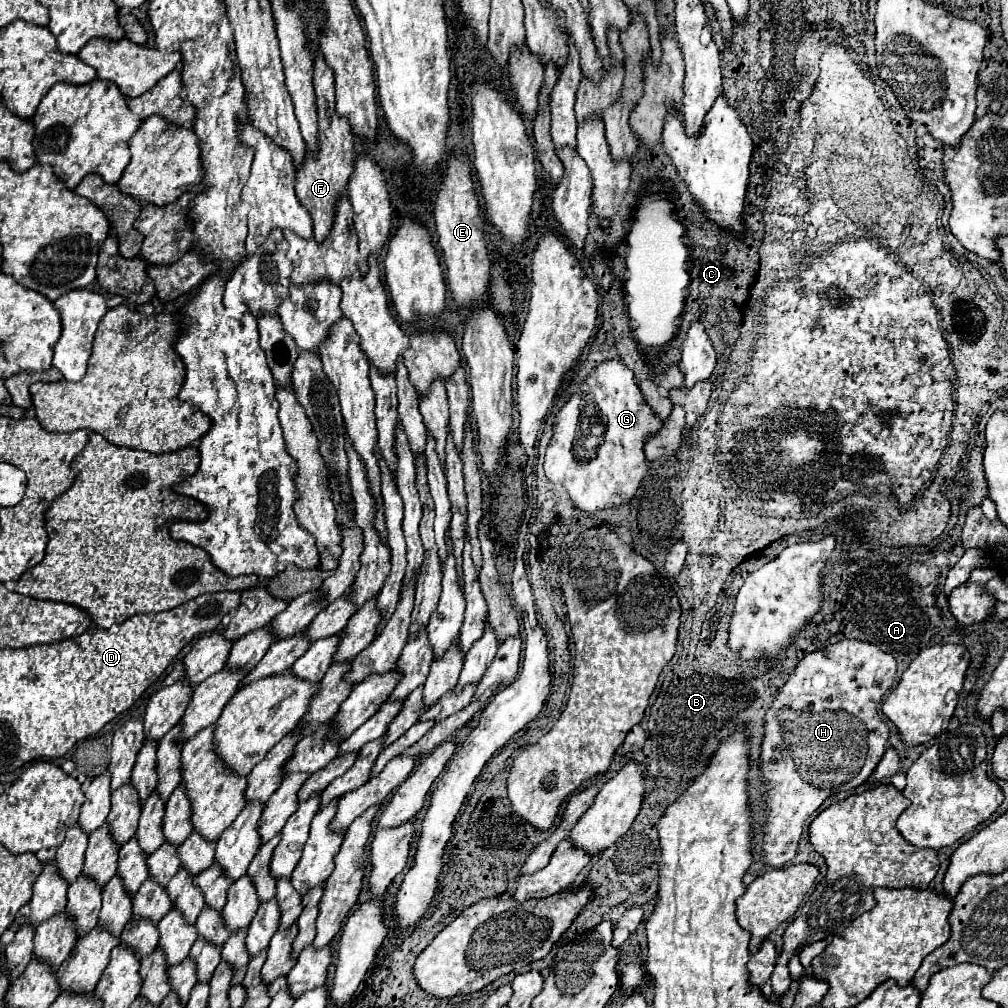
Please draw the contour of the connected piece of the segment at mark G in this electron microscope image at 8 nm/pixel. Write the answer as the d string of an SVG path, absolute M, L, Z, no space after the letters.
M619 358L607 360L587 376L579 392L575 392L555 416L553 438L545 452L545 474L549 482L563 484L575 508L585 514L595 514L629 504L631 498L639 492L643 478L647 476L649 462L645 460L643 444L647 438L655 436L659 428L663 428L663 422L655 414L651 414L651 408L643 400L643 394L635 382L635 374L627 366L623 366Z

